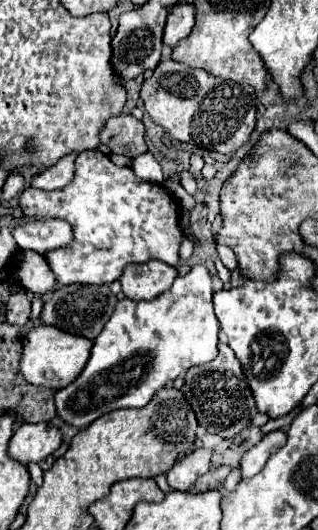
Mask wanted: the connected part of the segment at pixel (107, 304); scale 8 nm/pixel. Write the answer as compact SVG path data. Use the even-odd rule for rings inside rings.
M64 285L58 287L50 297L46 297L40 321L46 325L58 325L58 329L72 335L96 339L106 321L110 319L110 313L114 311L116 303L118 299L108 289L108 285Z

